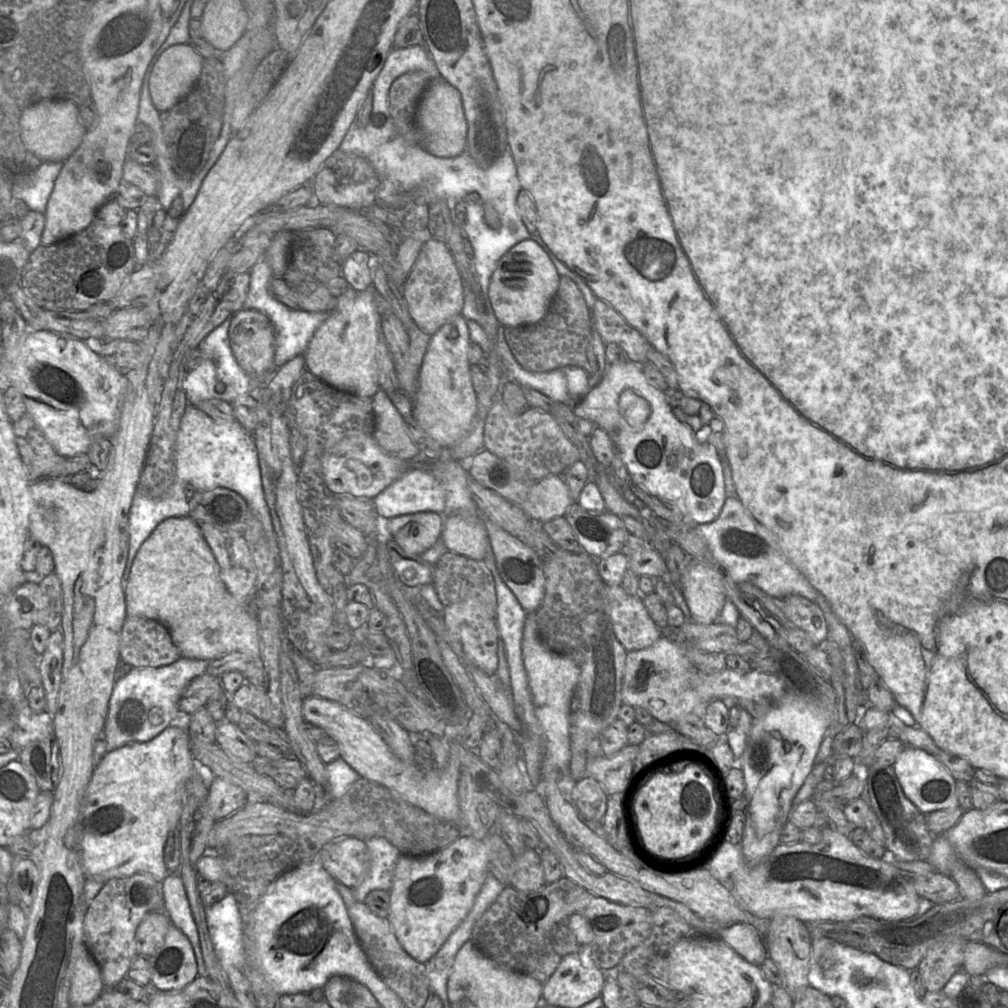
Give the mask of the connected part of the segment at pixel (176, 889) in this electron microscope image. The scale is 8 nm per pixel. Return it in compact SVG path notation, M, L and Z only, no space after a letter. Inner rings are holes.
M169 874L163 880L164 911L172 925L181 930L189 939L197 961L198 975L203 974L205 963L201 952L199 934L194 921L190 904L185 892L184 883L179 874Z

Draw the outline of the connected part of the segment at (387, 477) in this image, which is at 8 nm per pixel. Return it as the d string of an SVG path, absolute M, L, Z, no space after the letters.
M361 433L345 437L327 449L322 456L321 466L325 484L334 495L350 495L373 500L411 467L411 464L410 461L384 452L373 435Z

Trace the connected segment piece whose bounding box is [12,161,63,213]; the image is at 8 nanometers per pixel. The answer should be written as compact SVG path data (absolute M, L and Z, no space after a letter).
M45 161L31 173L26 182L12 185L12 196L23 200L30 210L46 213L47 204L62 162Z

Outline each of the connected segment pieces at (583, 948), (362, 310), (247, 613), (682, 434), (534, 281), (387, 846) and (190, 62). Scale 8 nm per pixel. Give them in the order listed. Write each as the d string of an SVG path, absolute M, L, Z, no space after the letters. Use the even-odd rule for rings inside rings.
M563 877L554 883L546 884L535 892L521 892L512 886L506 886L497 900L474 924L471 941L495 962L526 974L543 985L554 973L563 957L573 953L579 954L580 957L588 957L606 973L614 973L621 959L649 936L651 927L651 909L611 902L591 893L569 878ZM573 914L580 914L590 922L594 932L594 938L590 944L579 944L570 930L568 920Z
M374 290L358 291L356 296L340 311L331 311L330 316L317 328L304 352L306 369L333 388L363 398L372 398L380 389L375 365L375 350L379 338L382 315L375 306Z
M190 516L160 523L137 552L125 586L127 616L140 616L163 624L182 658L210 661L231 652L260 658L259 622L254 607L238 602L220 577L219 565L205 541L199 524Z
M630 360L623 364L608 365L600 383L573 409L574 413L578 418L595 422L610 435L630 476L651 496L674 502L683 510L688 522L712 522L720 515L726 501L721 458L710 442L697 439L693 430L672 414L668 399L648 382L642 365Z
M534 241L513 246L499 260L489 285L494 314L504 327L536 324L544 318L558 290L560 275L548 254Z
M372 837L365 841L370 854L370 869L365 880L354 889L357 902L365 902L373 890L390 892L393 876L401 852L383 837Z
M188 43L172 45L159 56L149 77L151 99L159 112L172 108L193 89L203 59Z

